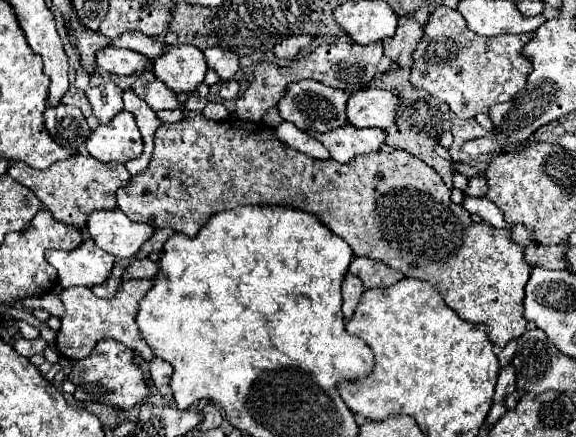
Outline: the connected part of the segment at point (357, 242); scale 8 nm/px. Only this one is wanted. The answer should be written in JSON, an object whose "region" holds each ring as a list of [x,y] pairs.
{"region":[[[187,113],[187,119],[179,121],[179,123],[173,123],[173,125],[163,125],[157,129],[155,133],[155,151],[153,151],[153,157],[151,157],[151,163],[149,167],[137,175],[137,177],[131,177],[129,185],[117,189],[117,203],[119,203],[119,209],[131,219],[131,221],[137,221],[137,223],[147,223],[147,225],[153,225],[157,229],[163,229],[163,227],[171,227],[173,231],[177,233],[183,233],[187,237],[195,237],[199,233],[199,229],[209,221],[209,217],[213,213],[219,213],[219,211],[227,211],[227,209],[233,209],[233,207],[239,207],[239,205],[283,205],[283,207],[291,207],[291,209],[299,209],[299,211],[307,211],[307,213],[313,213],[325,227],[331,229],[331,233],[335,233],[337,237],[341,237],[351,249],[353,249],[353,255],[355,257],[371,257],[375,261],[383,261],[387,263],[389,267],[401,271],[405,277],[415,277],[415,279],[423,279],[423,281],[429,281],[445,299],[445,303],[465,321],[469,323],[483,323],[487,327],[487,335],[491,339],[493,345],[497,347],[505,347],[511,339],[517,339],[525,333],[525,317],[523,317],[523,299],[525,299],[525,285],[529,281],[529,273],[531,273],[531,265],[525,263],[523,259],[523,247],[513,243],[509,237],[509,229],[495,229],[487,223],[473,223],[469,213],[461,207],[461,205],[455,205],[449,197],[449,189],[445,187],[445,183],[441,181],[441,177],[435,173],[435,169],[431,169],[429,165],[425,165],[423,161],[419,161],[417,157],[409,155],[407,151],[377,151],[377,153],[367,153],[367,155],[361,155],[361,157],[355,157],[353,161],[349,163],[339,163],[339,161],[333,161],[333,159],[327,159],[327,161],[319,161],[319,159],[313,159],[305,153],[299,153],[287,145],[283,145],[277,137],[275,137],[275,131],[273,127],[265,125],[265,123],[247,123],[247,121],[209,121],[205,119],[201,113]]]}

